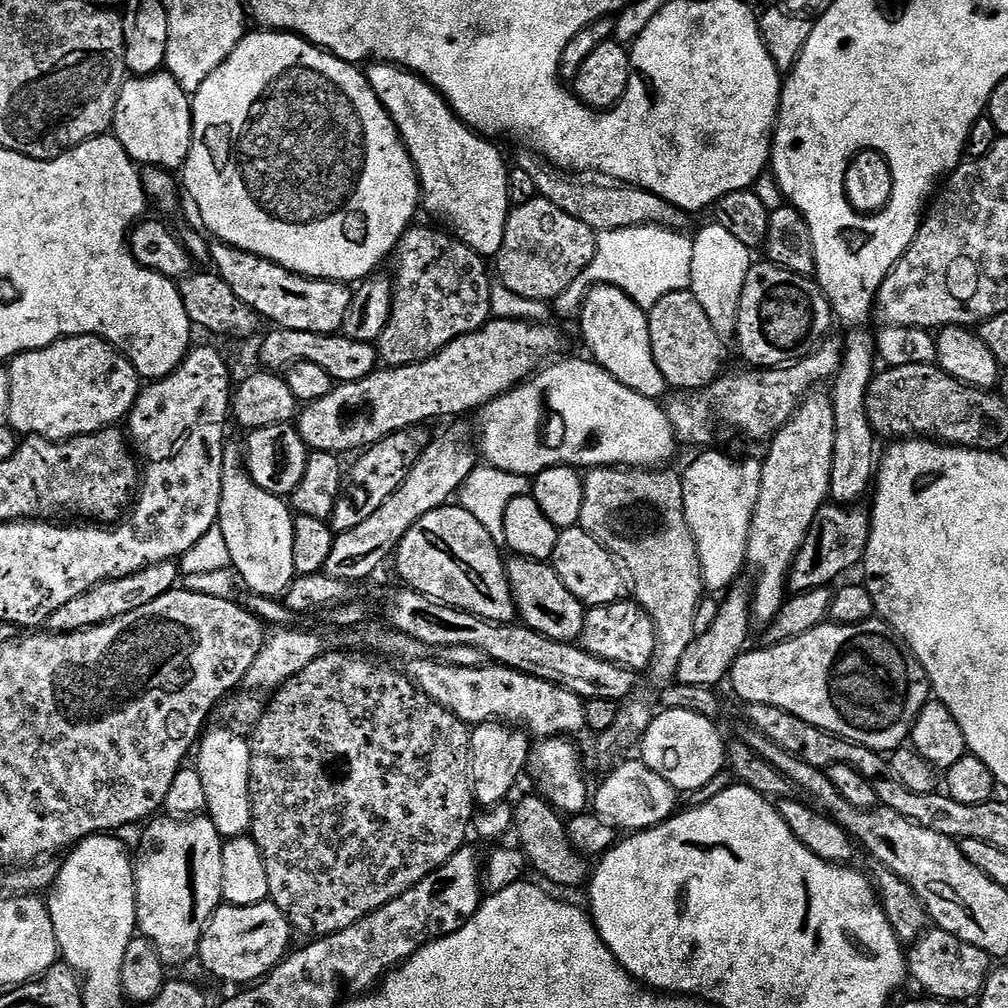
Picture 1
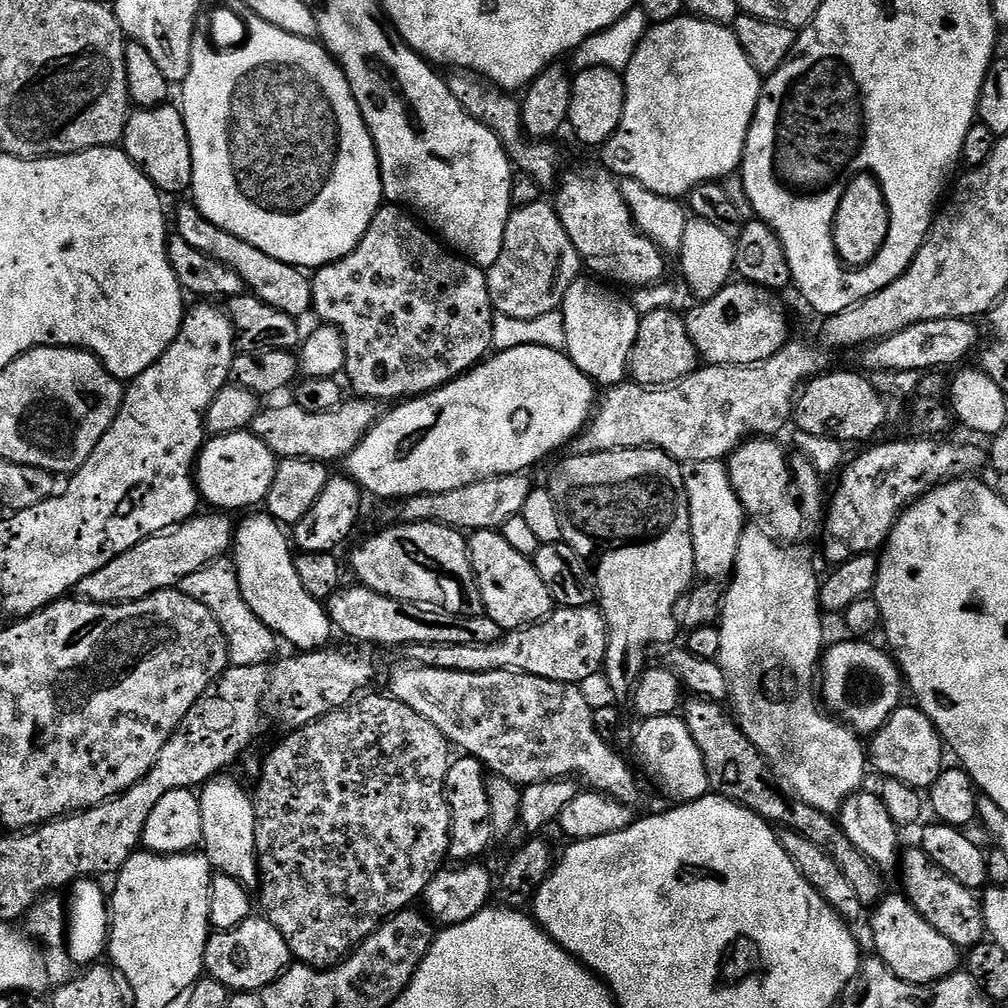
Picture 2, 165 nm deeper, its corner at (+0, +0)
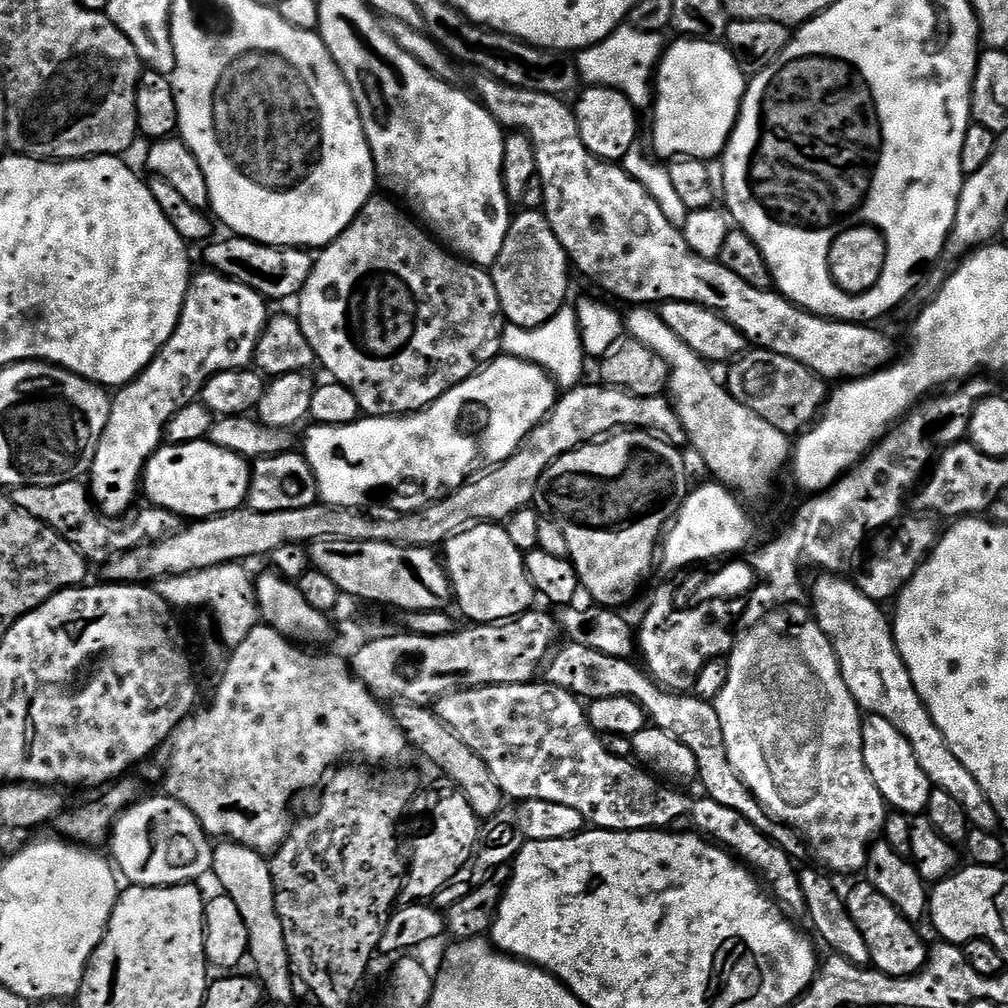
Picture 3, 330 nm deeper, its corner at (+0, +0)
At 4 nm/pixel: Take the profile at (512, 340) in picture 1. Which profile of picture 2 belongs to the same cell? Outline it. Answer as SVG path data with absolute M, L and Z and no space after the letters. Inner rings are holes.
M348 398L334 410L324 414L310 414L294 402L281 408L265 407L254 417L250 431L259 440L266 442L277 458L285 460L319 460L321 462L343 461L364 441L366 434L376 425L377 405L363 398Z

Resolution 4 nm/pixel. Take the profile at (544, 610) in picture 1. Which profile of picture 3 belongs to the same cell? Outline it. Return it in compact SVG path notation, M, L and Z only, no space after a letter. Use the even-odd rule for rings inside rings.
M476 522L464 529L462 532L457 532L456 535L451 536L444 541L442 545L442 563L444 569L448 572L448 581L452 584L452 594L454 597L455 607L460 607L463 614L470 618L471 623L503 623L516 616L522 615L524 612L529 612L533 609L535 600L538 600L538 593L536 587L532 584L532 580L528 576L528 571L524 565L525 553L521 552L518 546L514 546L514 542L510 542L510 534L507 527L501 526L496 522Z

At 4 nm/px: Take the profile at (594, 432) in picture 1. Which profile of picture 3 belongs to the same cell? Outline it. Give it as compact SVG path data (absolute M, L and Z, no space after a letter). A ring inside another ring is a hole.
M501 354L421 412L411 412L408 416L369 416L337 428L325 424L312 426L304 436L302 455L310 462L310 470L314 470L319 499L323 503L364 510L372 495L409 496L407 507L415 510L429 502L444 499L481 470L510 458L534 426L548 417L548 411L556 405L557 399L556 381L547 372L537 364Z

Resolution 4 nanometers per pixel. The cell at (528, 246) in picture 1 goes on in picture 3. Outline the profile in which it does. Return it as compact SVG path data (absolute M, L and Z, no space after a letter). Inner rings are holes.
M520 210L513 215L506 242L502 242L502 254L498 254L490 271L505 321L514 326L542 326L569 303L570 261L543 211Z

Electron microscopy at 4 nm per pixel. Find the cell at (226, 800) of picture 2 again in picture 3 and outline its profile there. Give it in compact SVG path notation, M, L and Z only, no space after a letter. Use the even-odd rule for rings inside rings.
M220 842L212 849L211 875L221 884L223 895L238 902L242 922L246 922L248 935L248 956L256 963L255 975L258 977L267 999L276 1004L288 1004L295 998L292 989L294 973L288 963L286 934L282 934L282 918L278 918L276 891L272 881L272 865L261 853L241 844Z

